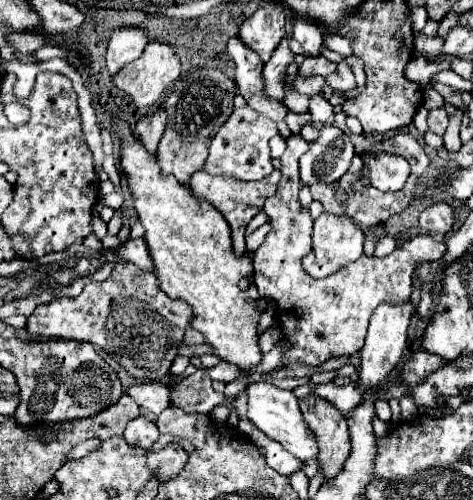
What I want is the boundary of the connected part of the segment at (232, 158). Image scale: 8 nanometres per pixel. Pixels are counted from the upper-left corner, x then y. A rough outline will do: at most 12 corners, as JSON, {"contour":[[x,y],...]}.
{"contour":[[235,108],[209,146],[211,176],[261,180],[273,172],[277,124]]}

